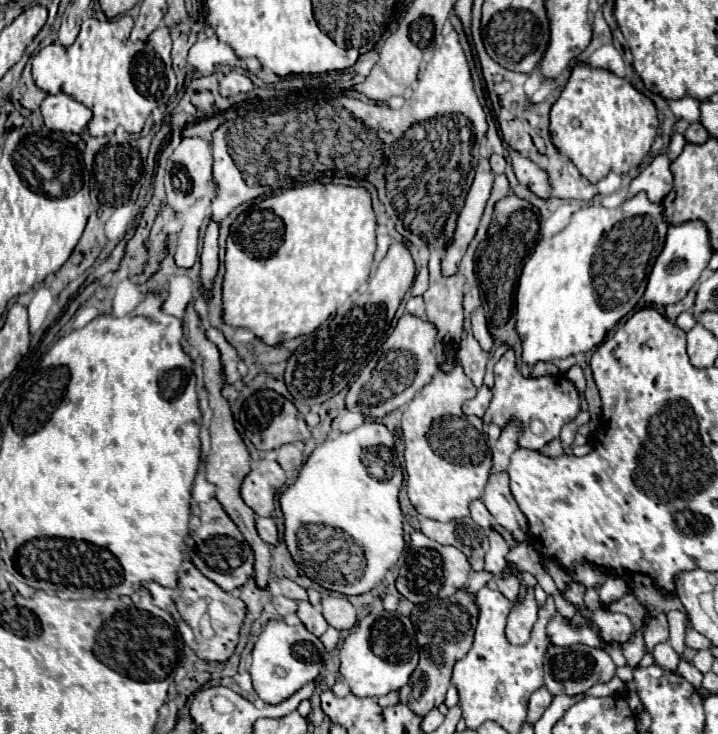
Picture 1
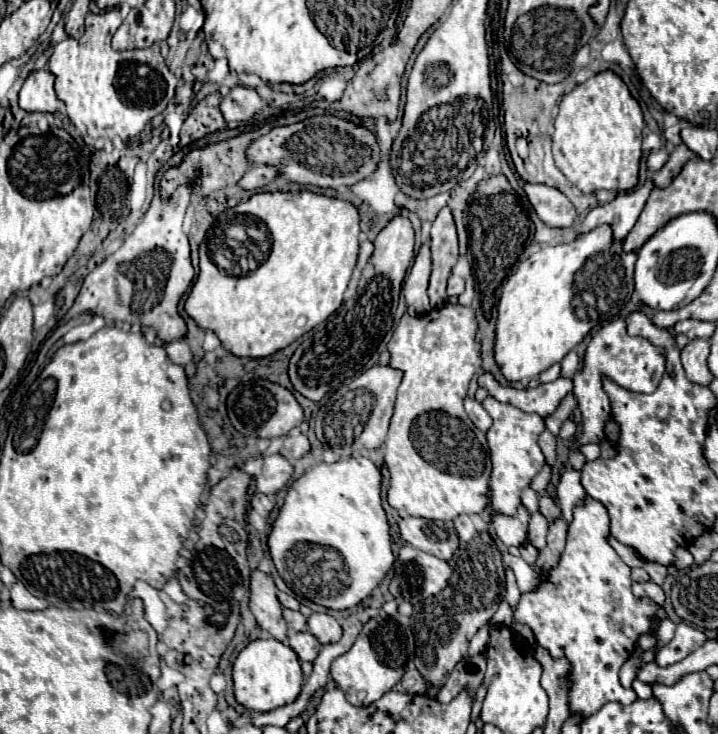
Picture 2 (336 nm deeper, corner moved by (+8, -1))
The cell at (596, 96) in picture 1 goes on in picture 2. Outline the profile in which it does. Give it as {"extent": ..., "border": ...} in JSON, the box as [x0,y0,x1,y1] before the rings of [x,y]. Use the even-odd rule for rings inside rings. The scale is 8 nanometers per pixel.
{"extent":[553,71,645,193],"border":[[[613,71],[597,73],[589,77],[585,83],[577,85],[571,93],[567,93],[559,105],[559,113],[555,117],[555,133],[553,133],[555,165],[583,193],[595,193],[599,189],[629,191],[637,185],[643,129],[645,129],[643,111],[639,103],[631,97],[623,79]]]}

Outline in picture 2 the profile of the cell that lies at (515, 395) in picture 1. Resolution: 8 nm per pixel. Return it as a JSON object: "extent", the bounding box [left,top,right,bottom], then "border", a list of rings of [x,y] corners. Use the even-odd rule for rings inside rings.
{"extent":[479,373,573,417],"border":[[[483,373],[479,377],[479,385],[489,391],[497,401],[515,405],[527,413],[539,413],[541,417],[551,415],[559,401],[573,391],[573,381],[567,377],[559,377],[551,383],[539,385],[535,389],[513,389],[513,387],[501,387],[491,373]]]}

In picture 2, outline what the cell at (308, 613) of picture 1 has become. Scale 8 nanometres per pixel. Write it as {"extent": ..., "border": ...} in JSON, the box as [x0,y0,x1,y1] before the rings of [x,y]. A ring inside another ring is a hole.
{"extent":[289,631,321,663],"border":[[[309,631],[291,633],[289,635],[289,645],[297,653],[299,661],[307,661],[307,663],[313,663],[315,657],[319,655],[319,649],[321,649],[321,643]]]}

